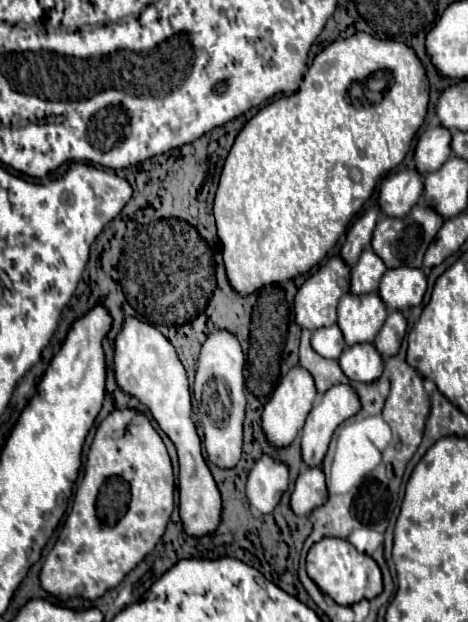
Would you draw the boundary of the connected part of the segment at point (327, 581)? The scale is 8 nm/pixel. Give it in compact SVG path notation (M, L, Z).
M325 537L317 541L307 553L305 569L315 585L339 605L353 605L361 599L373 599L383 591L381 571L377 563L365 553L357 553L357 549L353 549L353 545L349 545L345 539Z

